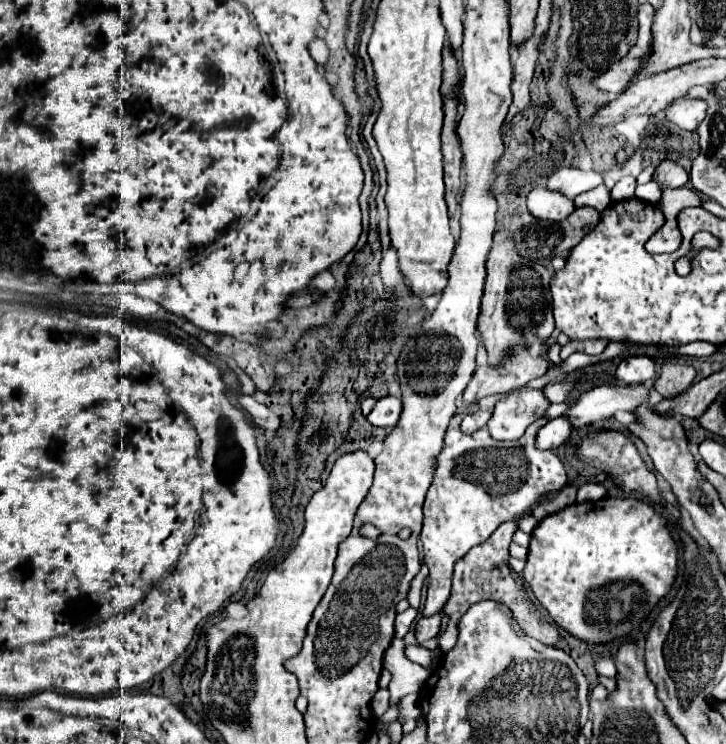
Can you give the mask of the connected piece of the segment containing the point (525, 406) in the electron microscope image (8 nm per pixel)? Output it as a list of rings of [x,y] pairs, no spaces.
[[[521,389],[495,405],[487,431],[495,441],[515,441],[549,407],[543,391]]]

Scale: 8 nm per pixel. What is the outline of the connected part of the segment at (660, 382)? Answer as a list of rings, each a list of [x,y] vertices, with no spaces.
[[[665,363],[655,377],[655,391],[661,397],[675,397],[693,385],[695,369],[691,365]]]

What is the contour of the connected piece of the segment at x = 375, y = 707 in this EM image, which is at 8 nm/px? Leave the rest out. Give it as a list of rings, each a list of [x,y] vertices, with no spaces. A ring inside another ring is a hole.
[[[379,689],[371,701],[371,711],[379,719],[389,709],[389,689]]]

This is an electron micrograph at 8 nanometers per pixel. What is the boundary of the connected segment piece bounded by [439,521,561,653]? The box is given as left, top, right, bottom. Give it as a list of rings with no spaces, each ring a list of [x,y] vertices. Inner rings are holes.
[[[507,521],[503,525],[499,525],[499,529],[483,543],[483,545],[475,545],[475,549],[471,549],[467,553],[467,557],[459,559],[455,563],[455,573],[453,573],[453,593],[449,597],[449,601],[443,607],[443,613],[449,617],[447,629],[441,633],[439,637],[439,647],[441,651],[451,651],[451,647],[455,647],[457,641],[457,623],[459,619],[467,613],[467,609],[471,605],[475,605],[477,601],[497,601],[501,605],[507,605],[513,613],[513,619],[519,623],[519,627],[523,629],[525,635],[541,641],[543,645],[555,647],[561,641],[561,635],[557,631],[555,625],[549,623],[549,619],[537,609],[537,605],[529,599],[529,593],[523,585],[523,579],[519,579],[519,575],[511,571],[509,563],[509,543],[513,533],[517,531],[517,523],[515,521]]]

